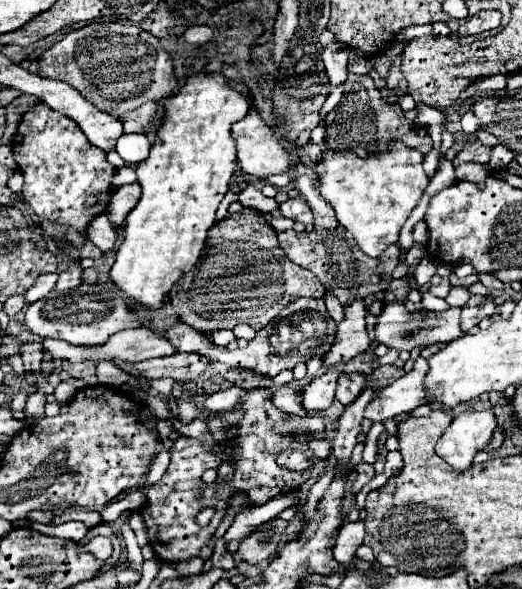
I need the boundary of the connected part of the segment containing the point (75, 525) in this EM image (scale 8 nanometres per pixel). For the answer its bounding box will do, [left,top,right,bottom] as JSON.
[30,521,88,541]

